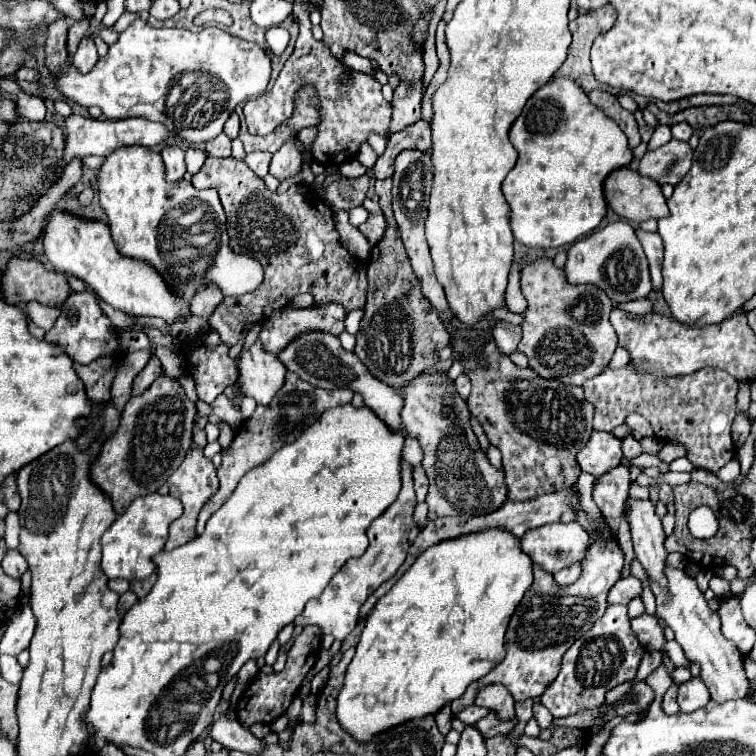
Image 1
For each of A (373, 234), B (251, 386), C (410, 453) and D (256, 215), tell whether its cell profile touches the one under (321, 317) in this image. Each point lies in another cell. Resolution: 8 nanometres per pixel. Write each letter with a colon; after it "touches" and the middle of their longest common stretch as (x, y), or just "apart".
A: apart
B: touches (264, 349)
C: apart
D: touches (335, 303)

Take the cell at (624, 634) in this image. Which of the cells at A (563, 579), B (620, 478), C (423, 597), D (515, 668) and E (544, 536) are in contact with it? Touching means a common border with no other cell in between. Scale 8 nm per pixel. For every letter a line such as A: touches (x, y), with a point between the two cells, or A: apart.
A: apart
B: apart
C: apart
D: touches (568, 648)
E: apart

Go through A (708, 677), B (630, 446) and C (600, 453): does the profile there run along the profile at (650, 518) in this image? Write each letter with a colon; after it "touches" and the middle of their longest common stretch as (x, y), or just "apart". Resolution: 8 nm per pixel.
A: touches (666, 579)
B: apart
C: apart

